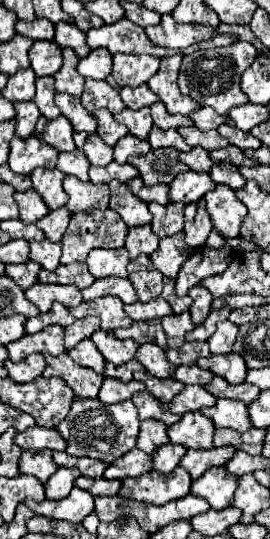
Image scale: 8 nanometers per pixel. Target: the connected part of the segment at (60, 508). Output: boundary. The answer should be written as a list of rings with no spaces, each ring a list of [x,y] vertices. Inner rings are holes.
[[[76,486],[64,500],[58,502],[44,500],[40,504],[34,500],[26,500],[24,504],[38,516],[46,516],[52,520],[68,520],[68,522],[82,522],[94,510],[94,498]]]

